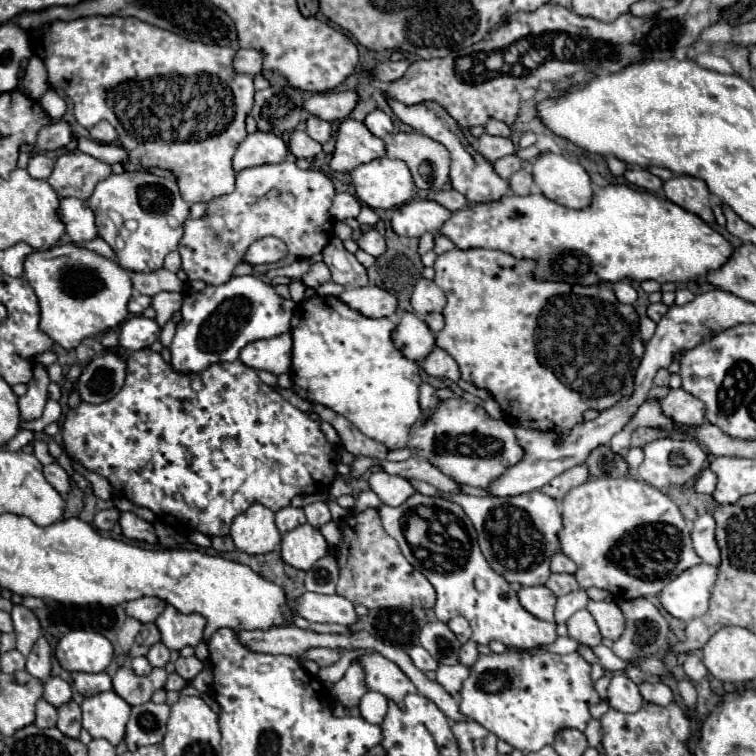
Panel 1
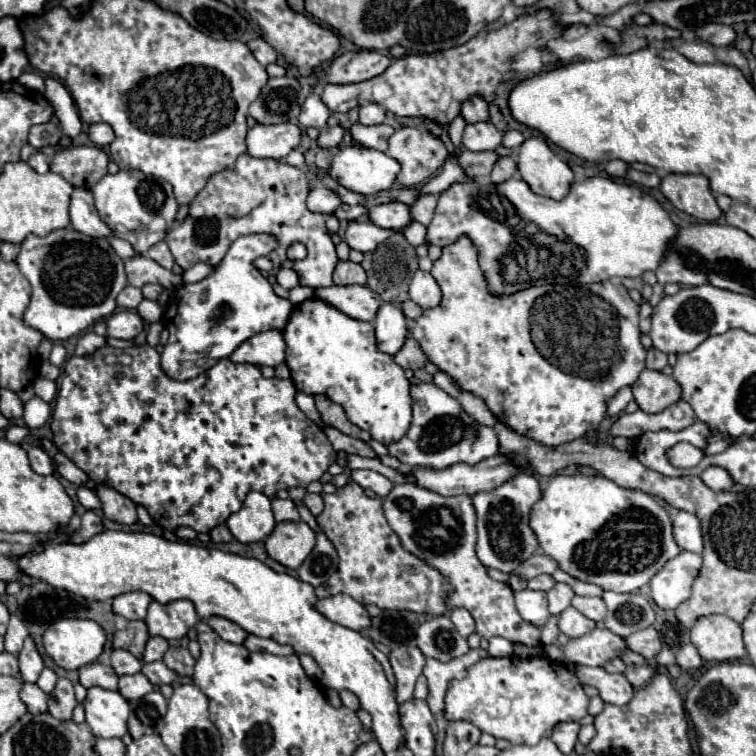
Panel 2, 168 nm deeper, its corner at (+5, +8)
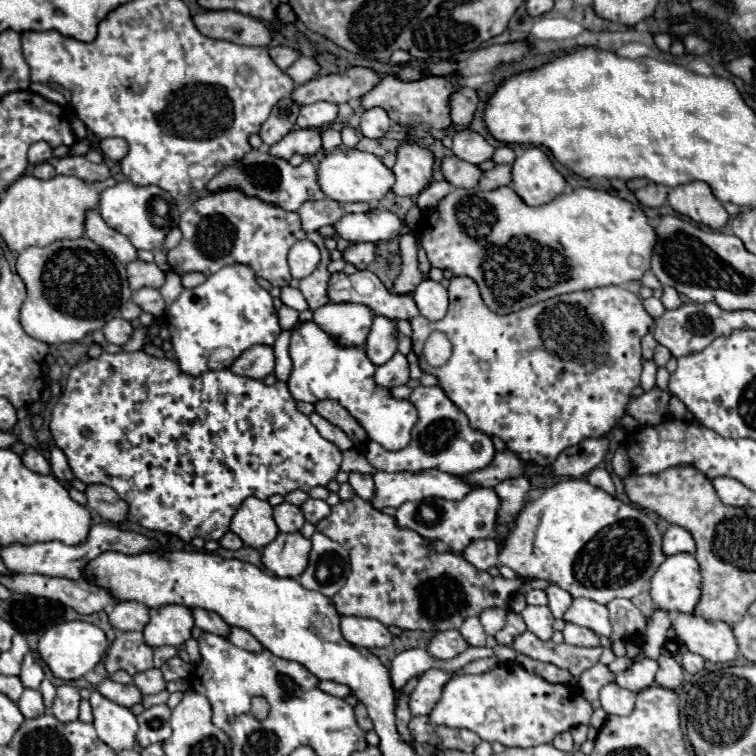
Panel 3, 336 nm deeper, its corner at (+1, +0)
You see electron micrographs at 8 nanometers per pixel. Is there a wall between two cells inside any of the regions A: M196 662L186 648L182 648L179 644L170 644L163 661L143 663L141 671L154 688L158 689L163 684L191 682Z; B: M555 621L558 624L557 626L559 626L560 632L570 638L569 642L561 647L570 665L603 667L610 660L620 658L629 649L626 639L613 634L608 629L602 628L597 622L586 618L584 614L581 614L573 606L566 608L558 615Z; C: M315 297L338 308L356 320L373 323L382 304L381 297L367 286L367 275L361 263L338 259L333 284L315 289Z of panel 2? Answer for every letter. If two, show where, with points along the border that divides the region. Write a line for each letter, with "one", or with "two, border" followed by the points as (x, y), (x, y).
A: two, border (163, 660), (171, 669), (190, 681)
B: two, border (599, 625), (588, 633), (570, 639)
C: two, border (333, 283), (340, 285), (366, 285)

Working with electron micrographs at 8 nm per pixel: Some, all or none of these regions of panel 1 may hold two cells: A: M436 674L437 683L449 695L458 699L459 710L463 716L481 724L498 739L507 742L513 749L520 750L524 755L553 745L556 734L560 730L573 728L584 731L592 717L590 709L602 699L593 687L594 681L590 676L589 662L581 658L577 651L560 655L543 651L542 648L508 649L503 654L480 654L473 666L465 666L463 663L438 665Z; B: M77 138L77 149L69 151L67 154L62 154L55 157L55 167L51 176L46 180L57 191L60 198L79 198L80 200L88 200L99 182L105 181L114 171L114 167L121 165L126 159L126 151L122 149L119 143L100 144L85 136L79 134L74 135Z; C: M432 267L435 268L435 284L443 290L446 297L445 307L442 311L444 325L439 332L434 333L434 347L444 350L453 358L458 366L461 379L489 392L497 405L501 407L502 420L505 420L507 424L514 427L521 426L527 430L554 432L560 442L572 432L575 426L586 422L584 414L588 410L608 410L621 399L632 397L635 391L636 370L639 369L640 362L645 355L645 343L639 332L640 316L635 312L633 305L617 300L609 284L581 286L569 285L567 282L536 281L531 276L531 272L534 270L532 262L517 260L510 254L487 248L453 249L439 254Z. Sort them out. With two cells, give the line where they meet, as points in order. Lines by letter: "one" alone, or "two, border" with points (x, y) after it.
A: two, border (470, 666), (469, 673), (462, 681), (457, 697)
B: two, border (77, 149), (102, 161), (106, 161), (113, 167)
C: one

